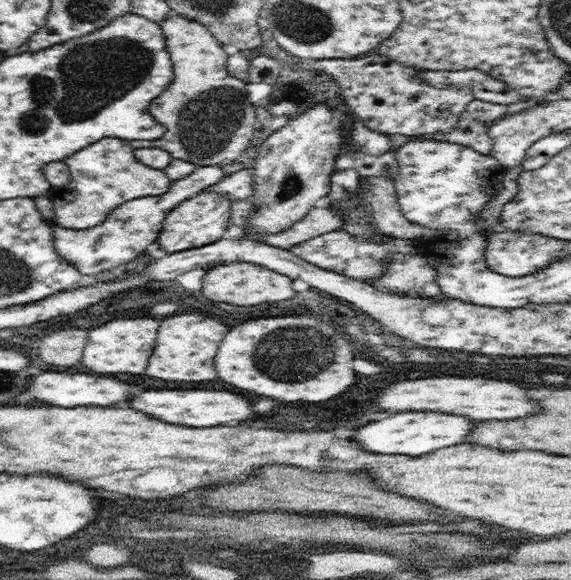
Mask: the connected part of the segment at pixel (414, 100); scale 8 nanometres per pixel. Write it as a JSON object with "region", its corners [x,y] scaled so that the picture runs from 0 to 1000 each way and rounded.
{"region":[[[651,93],[636,100],[588,100],[571,102],[571,105],[553,105],[546,109],[546,119],[557,119],[574,129],[581,129],[592,147],[595,147],[595,164],[602,167],[602,174],[615,184],[616,195],[623,195],[623,203],[641,214],[644,222],[687,233],[694,228],[709,234],[730,236],[743,229],[785,229],[799,219],[804,200],[816,186],[823,174],[830,172],[830,164],[823,153],[816,150],[785,150],[785,153],[767,153],[757,150],[750,143],[743,143],[743,136],[736,136],[736,124],[743,119],[725,119],[715,112],[704,112],[683,98],[669,93]]]}

